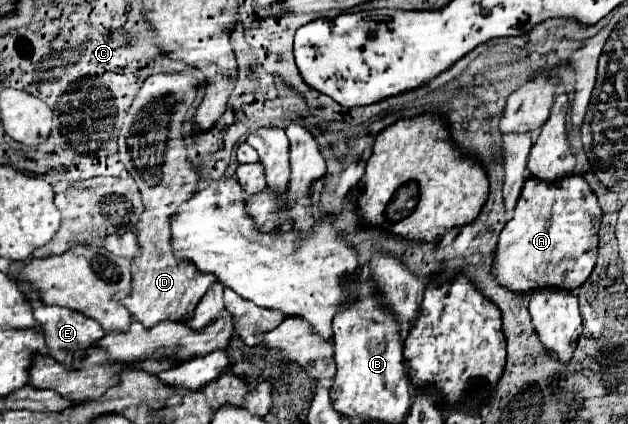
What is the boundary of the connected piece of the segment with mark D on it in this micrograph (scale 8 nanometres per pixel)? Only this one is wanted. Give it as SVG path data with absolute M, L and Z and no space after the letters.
M121 127L117 145L123 165L141 191L145 207L137 227L141 251L131 265L133 291L123 299L123 305L143 327L153 327L153 323L159 321L181 321L193 313L193 307L197 307L209 285L217 281L215 275L201 273L193 263L177 261L173 255L173 211L197 193L201 175L195 167L181 167L181 135L175 133L175 127Z

